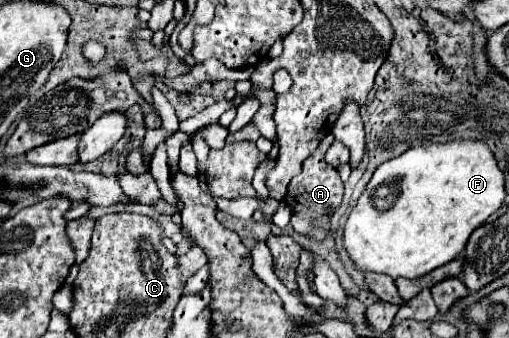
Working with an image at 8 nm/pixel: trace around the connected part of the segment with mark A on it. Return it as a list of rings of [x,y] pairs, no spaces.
[[[332,133],[321,139],[317,150],[305,160],[303,172],[287,186],[287,194],[285,194],[285,202],[291,208],[291,226],[293,226],[293,230],[297,234],[303,234],[303,236],[319,240],[319,242],[327,236],[329,226],[331,226],[331,216],[335,214],[335,210],[343,202],[343,182],[339,178],[339,172],[325,162],[325,154],[327,154],[327,150],[329,150],[333,141]]]

